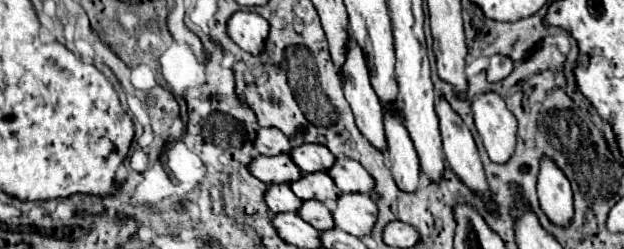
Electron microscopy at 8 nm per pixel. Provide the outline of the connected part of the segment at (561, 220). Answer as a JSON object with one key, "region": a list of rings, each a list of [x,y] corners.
{"region":[[[547,157],[541,161],[537,195],[543,213],[553,225],[569,225],[569,221],[573,219],[571,185],[563,175],[563,171]]]}

